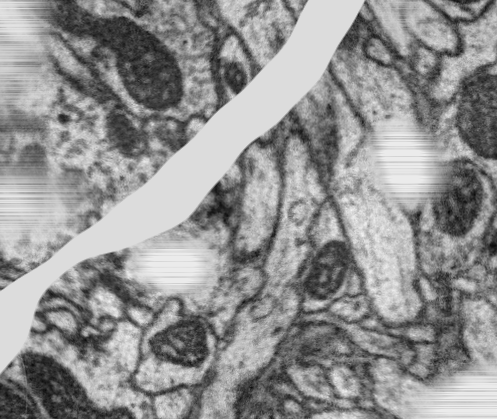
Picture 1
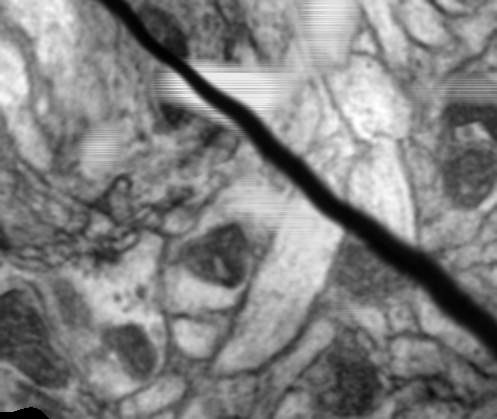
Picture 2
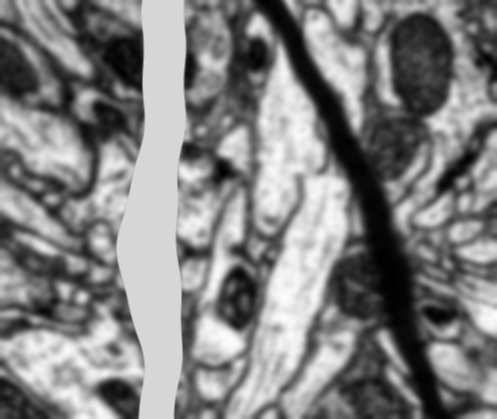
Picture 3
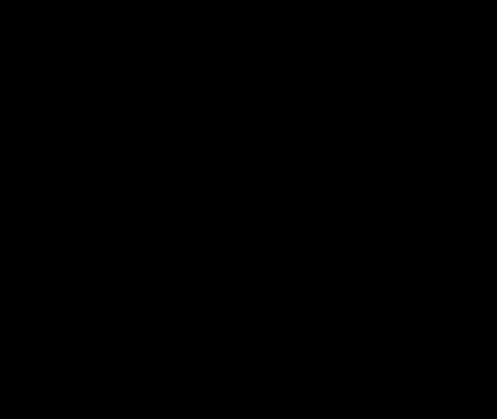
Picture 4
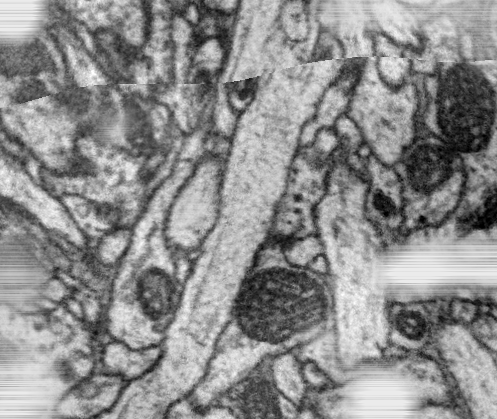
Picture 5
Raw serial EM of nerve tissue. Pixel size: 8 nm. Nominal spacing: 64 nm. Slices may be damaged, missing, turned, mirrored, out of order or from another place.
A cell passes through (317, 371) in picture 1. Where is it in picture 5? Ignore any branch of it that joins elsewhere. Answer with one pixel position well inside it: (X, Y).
(286, 370)

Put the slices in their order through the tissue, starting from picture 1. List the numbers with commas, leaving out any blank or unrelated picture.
1, 2, 3, 5

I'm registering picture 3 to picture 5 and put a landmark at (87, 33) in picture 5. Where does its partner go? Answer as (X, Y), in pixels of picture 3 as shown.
(87, 36)

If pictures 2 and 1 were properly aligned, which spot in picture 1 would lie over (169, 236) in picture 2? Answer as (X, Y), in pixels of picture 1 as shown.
(145, 328)

